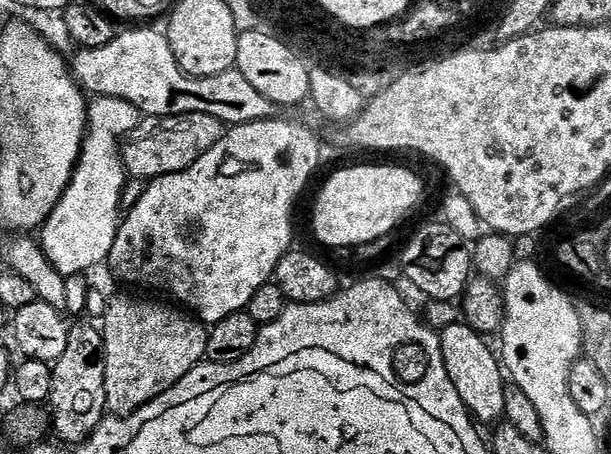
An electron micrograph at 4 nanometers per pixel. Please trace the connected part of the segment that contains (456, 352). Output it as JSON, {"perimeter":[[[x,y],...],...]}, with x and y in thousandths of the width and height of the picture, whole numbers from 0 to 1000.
{"perimeter":[[[748,711],[718,727],[723,756],[723,791],[730,800],[730,826],[750,861],[766,907],[781,930],[817,930],[828,905],[828,815],[820,789],[797,760],[794,736],[776,729],[764,711]]]}

